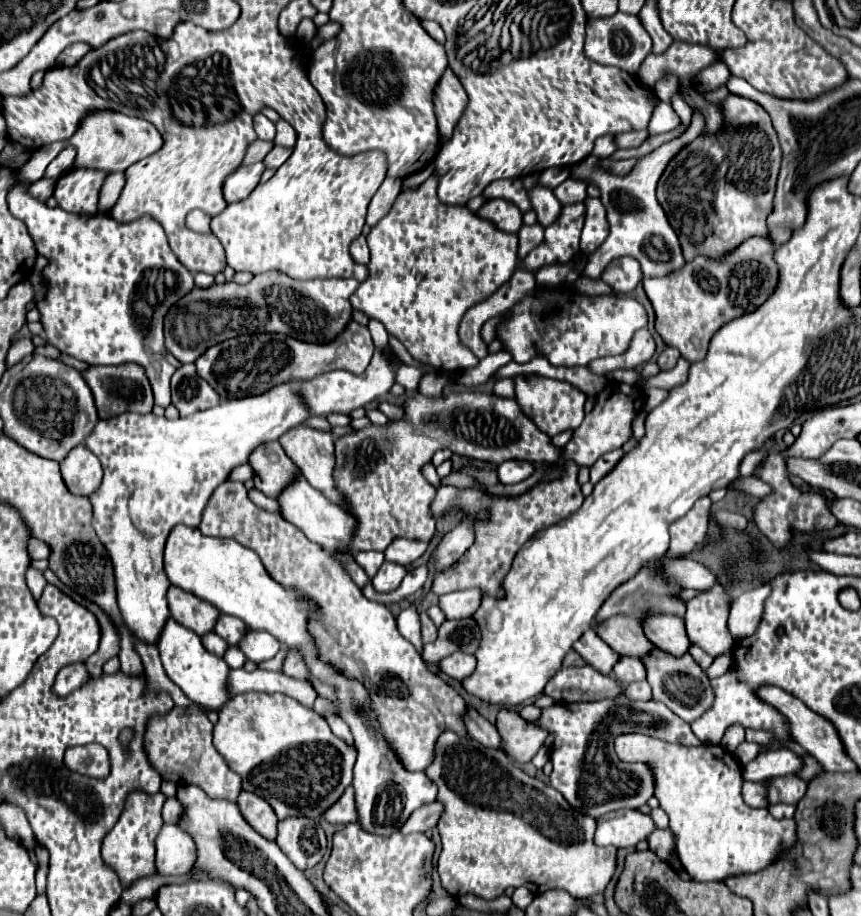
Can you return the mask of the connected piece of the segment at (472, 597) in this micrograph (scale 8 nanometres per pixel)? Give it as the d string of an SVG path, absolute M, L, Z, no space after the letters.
M462 590L462 592L450 592L450 594L440 596L438 606L444 612L444 616L452 620L452 618L472 616L478 610L480 602L482 602L480 590L466 590L466 592Z

